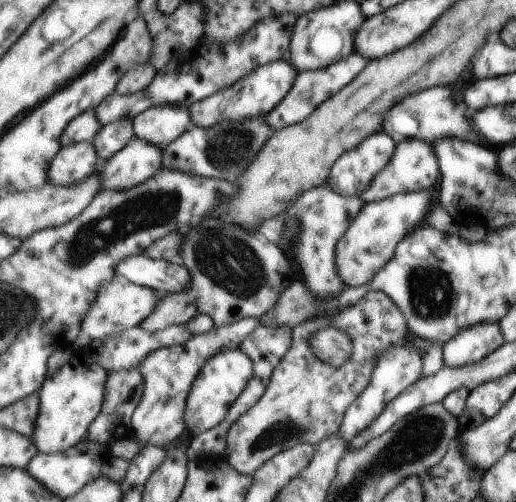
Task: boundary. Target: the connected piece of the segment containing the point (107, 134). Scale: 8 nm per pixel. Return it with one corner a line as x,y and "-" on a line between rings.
121,119
102,126
93,143
101,161
111,159
136,136
134,121

